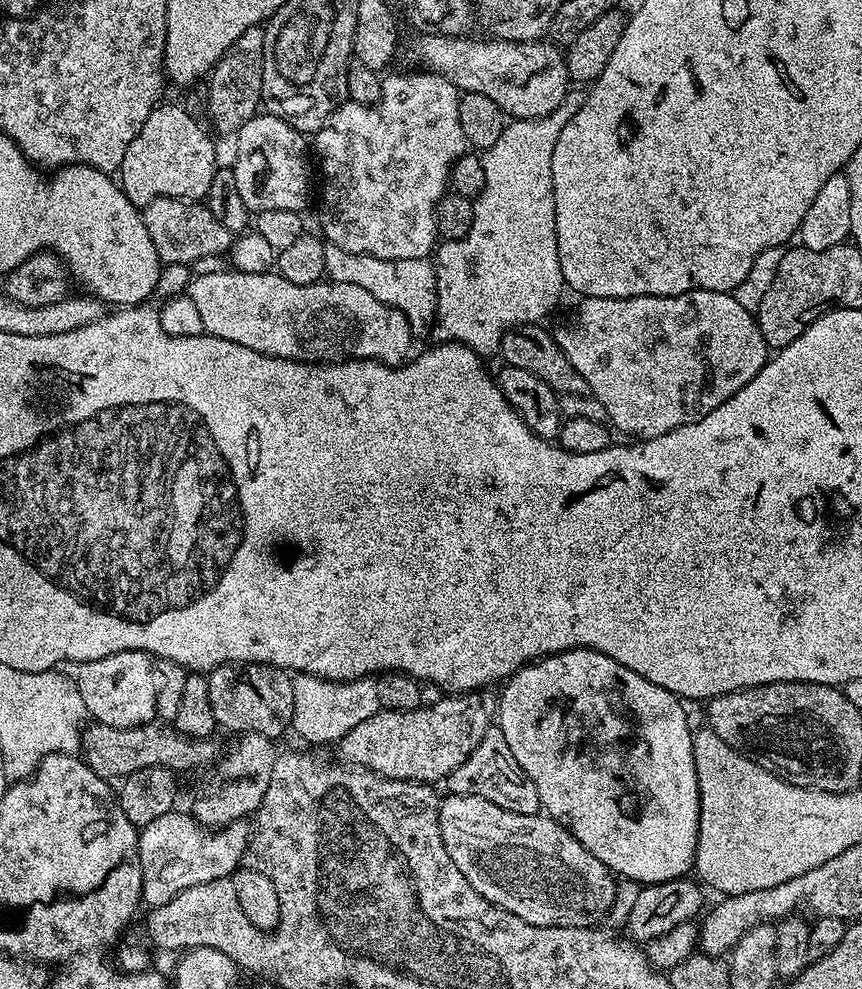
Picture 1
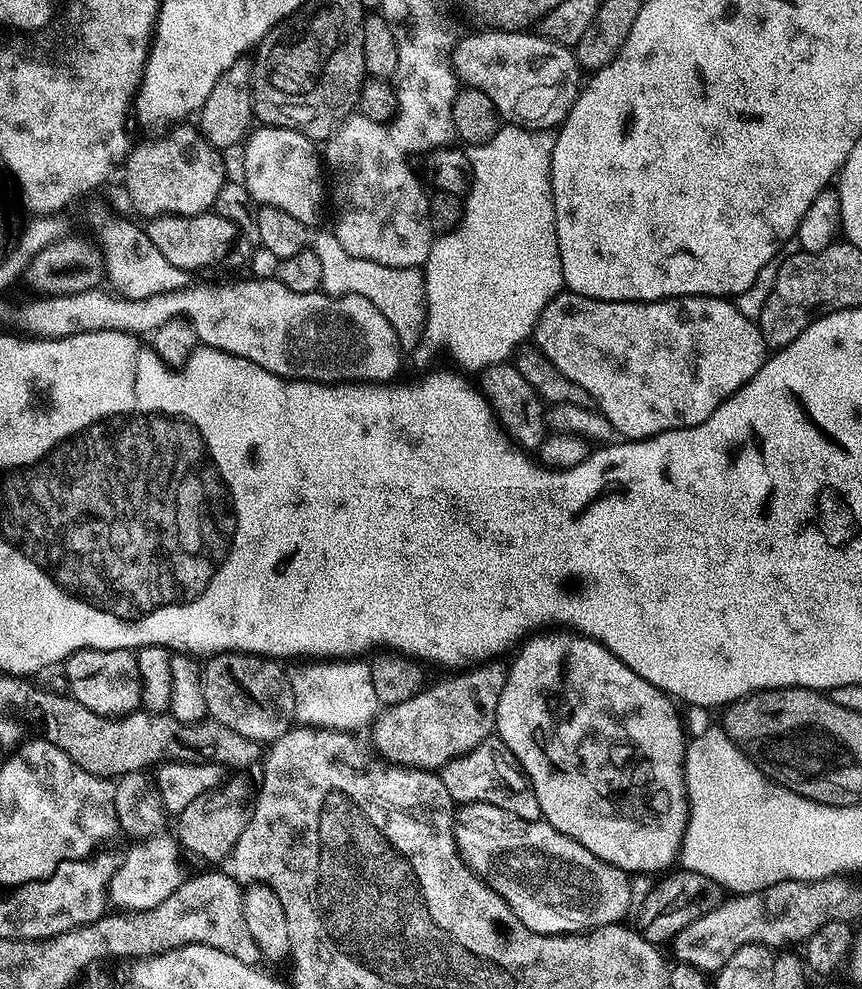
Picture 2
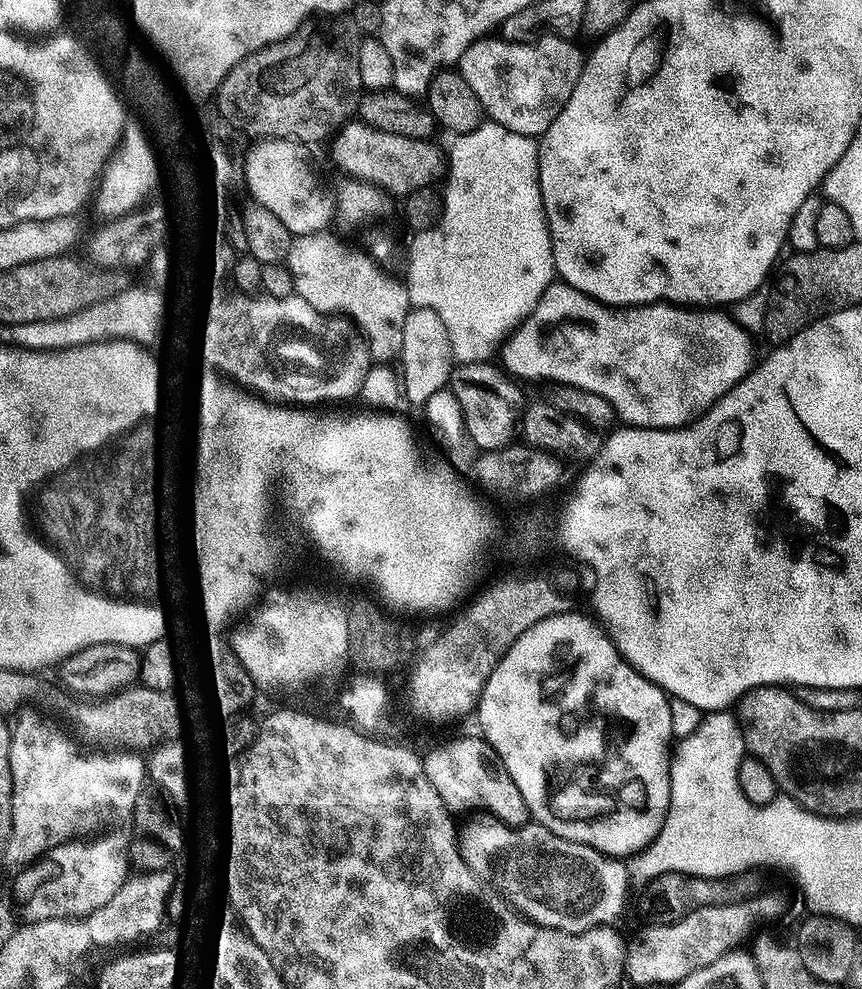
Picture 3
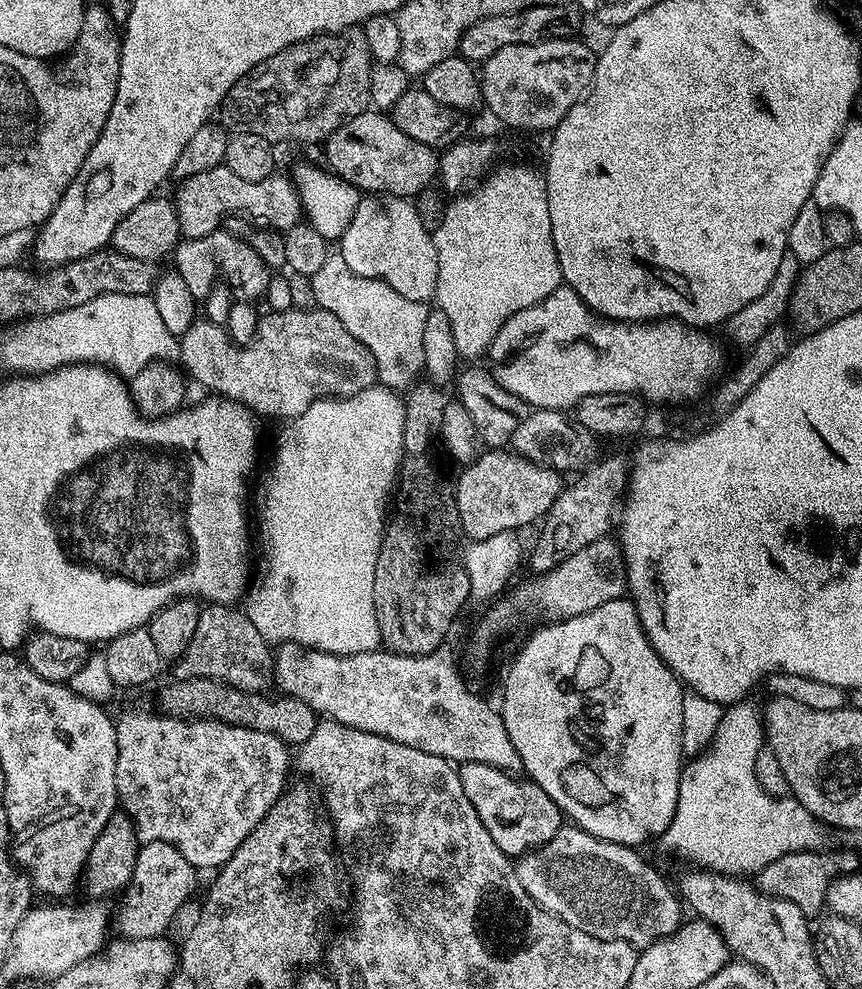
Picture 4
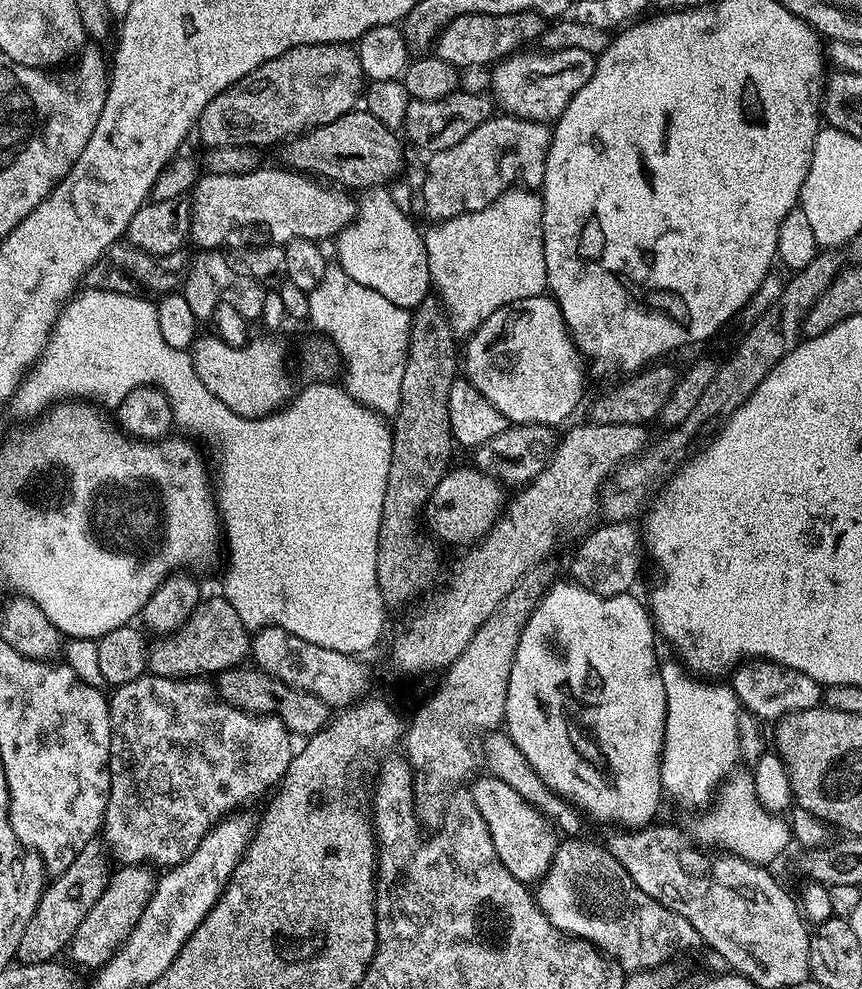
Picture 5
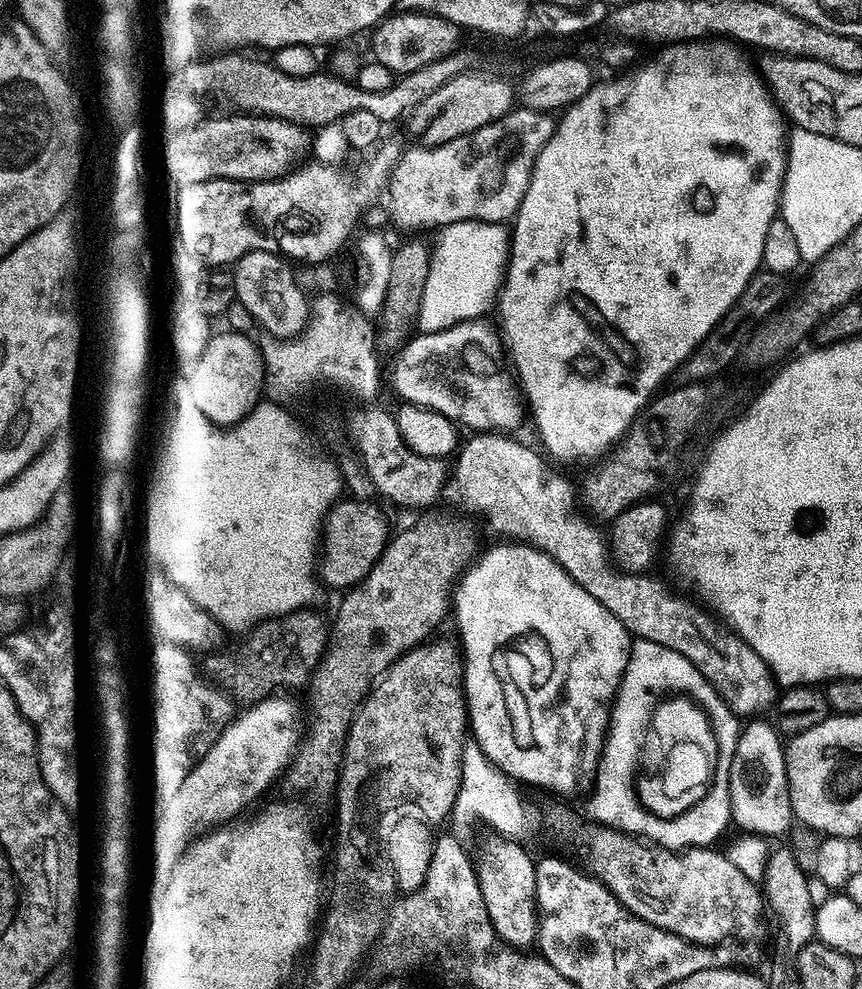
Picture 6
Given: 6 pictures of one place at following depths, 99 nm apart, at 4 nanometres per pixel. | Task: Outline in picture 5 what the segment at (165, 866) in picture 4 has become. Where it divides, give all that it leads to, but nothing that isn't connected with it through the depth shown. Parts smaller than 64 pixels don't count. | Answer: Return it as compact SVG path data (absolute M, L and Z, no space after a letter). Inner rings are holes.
M124 866L108 881L108 886L102 898L94 902L94 910L82 918L82 926L72 936L70 953L72 960L80 968L93 968L98 970L103 967L107 960L117 955L116 947L127 938L128 935L137 931L144 911L158 887L157 873L148 866Z

